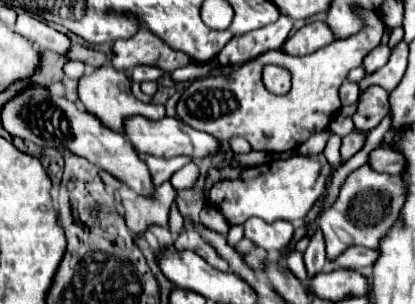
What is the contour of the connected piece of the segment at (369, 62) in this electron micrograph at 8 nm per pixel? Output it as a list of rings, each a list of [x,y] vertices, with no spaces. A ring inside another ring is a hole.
[[[379,43],[375,49],[371,49],[371,53],[367,53],[367,57],[363,59],[363,67],[367,73],[373,73],[375,69],[383,67],[387,61],[389,61],[389,53],[391,49],[383,43]]]

